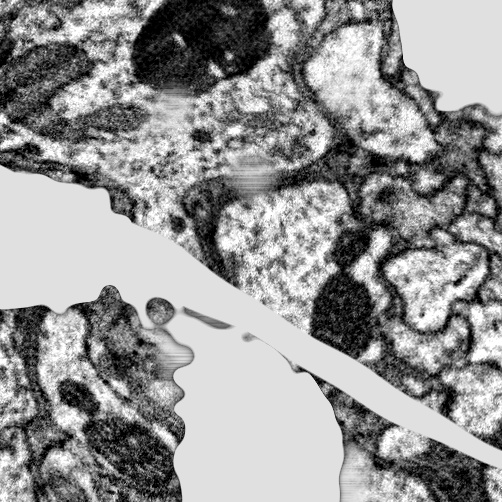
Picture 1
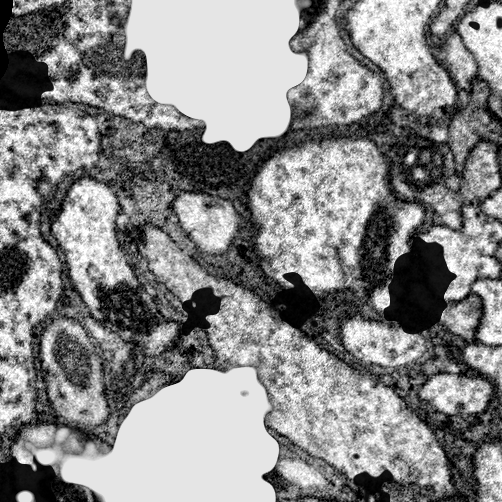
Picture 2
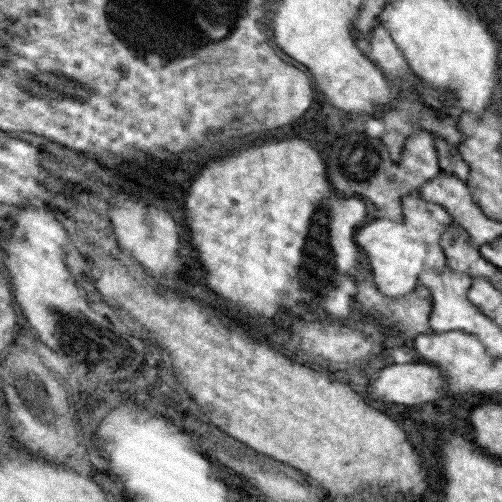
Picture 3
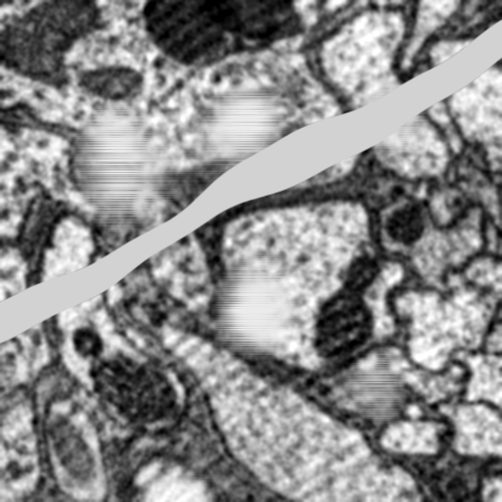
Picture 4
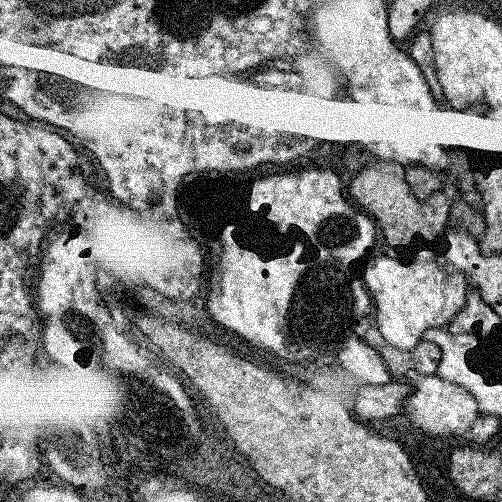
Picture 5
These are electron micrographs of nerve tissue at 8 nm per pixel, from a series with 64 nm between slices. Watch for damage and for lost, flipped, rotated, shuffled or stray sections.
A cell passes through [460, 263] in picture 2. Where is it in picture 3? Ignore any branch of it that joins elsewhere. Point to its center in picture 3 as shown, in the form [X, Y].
[399, 253]

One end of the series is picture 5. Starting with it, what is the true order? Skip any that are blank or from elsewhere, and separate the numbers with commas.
5, 1, 4, 3, 2

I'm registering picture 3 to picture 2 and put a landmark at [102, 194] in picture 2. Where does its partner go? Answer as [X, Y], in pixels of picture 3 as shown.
[42, 219]

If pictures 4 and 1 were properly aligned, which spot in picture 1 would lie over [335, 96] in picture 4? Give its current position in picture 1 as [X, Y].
[323, 111]

